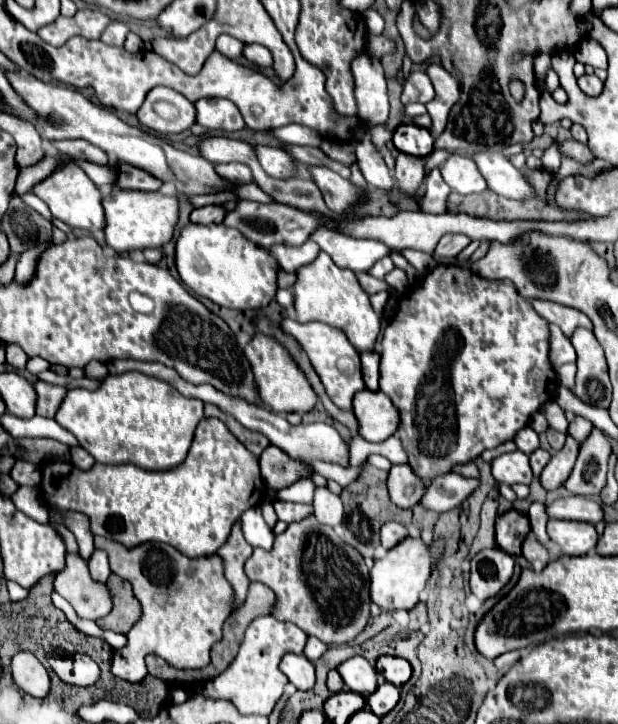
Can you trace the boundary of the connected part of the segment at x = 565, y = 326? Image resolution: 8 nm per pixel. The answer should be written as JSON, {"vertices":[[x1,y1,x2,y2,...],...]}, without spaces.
{"vertices":[[541,299,531,301,531,305,533,305,533,309,535,309,543,319,547,319,549,323,559,325,559,329,563,331,565,337,571,337,577,327,593,329,591,319,585,317,585,315,583,315,581,311,577,311,577,309,569,309,569,307,565,307,565,305,551,303,551,301,541,301]]}

